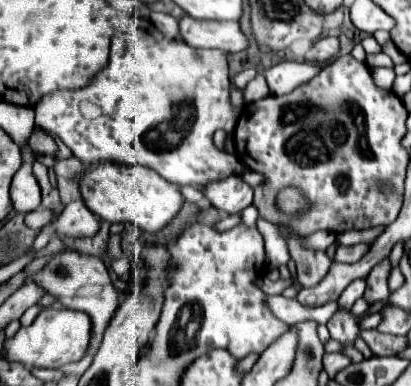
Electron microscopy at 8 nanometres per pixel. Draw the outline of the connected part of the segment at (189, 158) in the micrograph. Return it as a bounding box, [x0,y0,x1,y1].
[34,16,248,186]

